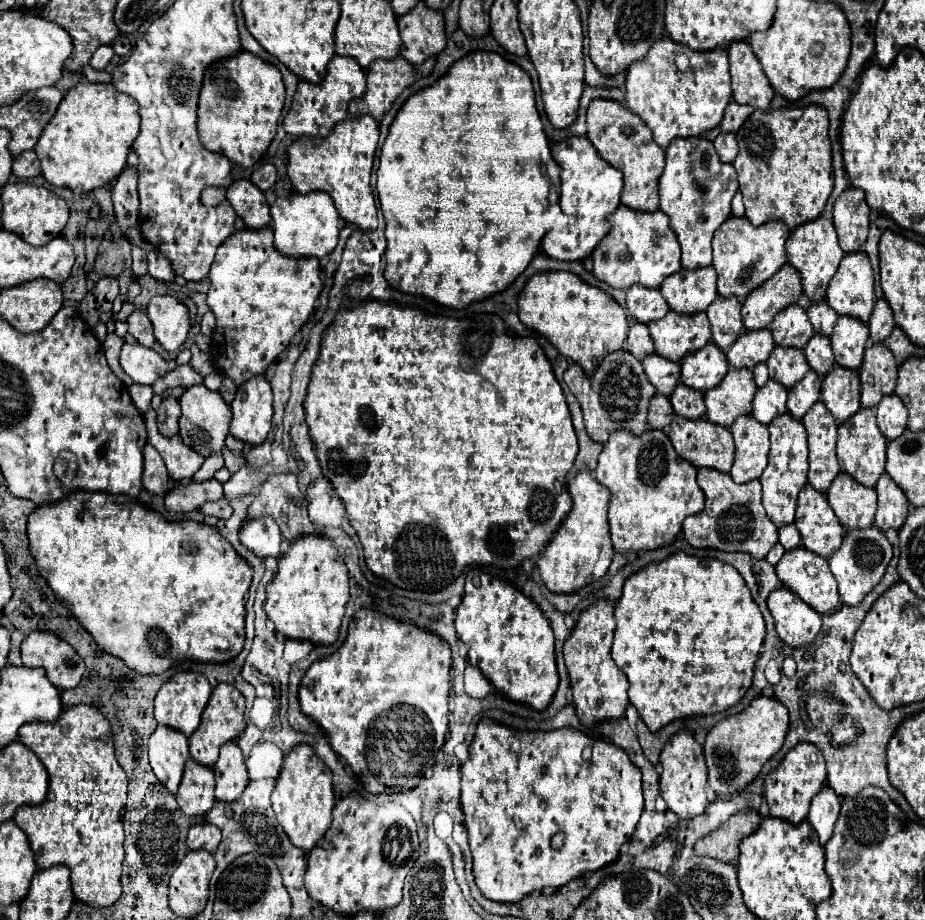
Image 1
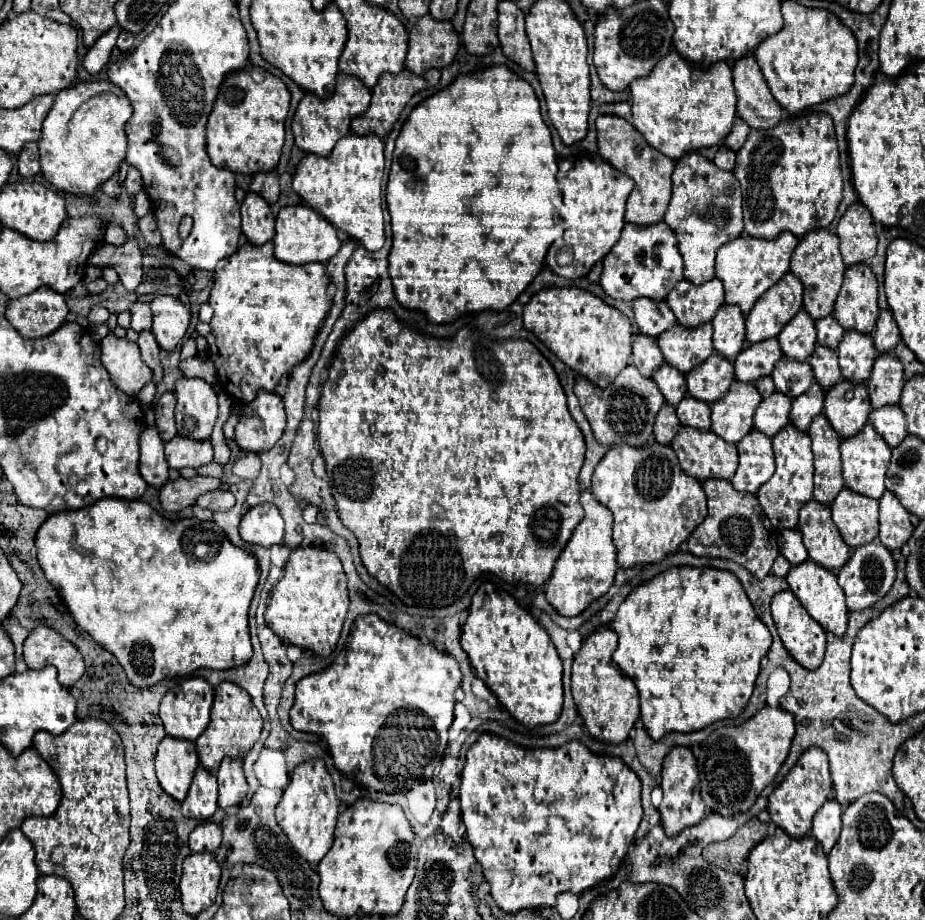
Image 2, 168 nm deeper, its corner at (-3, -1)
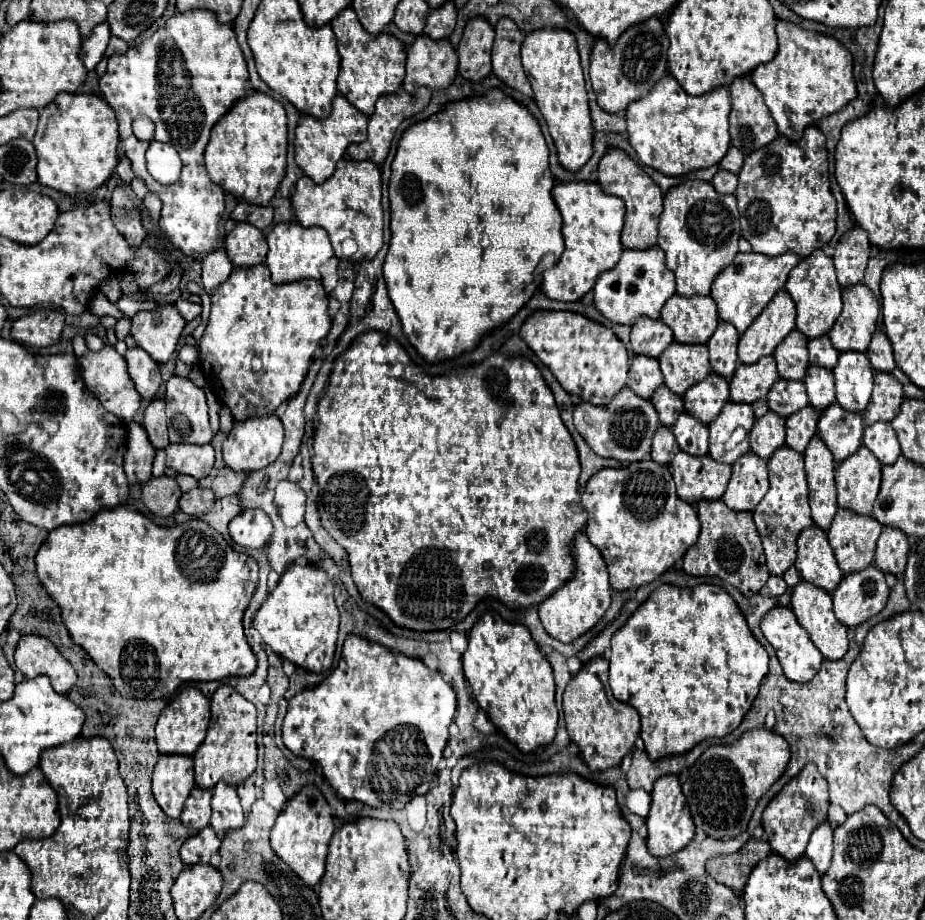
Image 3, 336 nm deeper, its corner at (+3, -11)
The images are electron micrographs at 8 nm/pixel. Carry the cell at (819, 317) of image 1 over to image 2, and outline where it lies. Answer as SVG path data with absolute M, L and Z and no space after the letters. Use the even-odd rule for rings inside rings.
M831 315L815 321L815 327L817 327L817 343L823 347L829 347L829 349L837 349L837 345L843 339L843 333L845 333L843 327Z

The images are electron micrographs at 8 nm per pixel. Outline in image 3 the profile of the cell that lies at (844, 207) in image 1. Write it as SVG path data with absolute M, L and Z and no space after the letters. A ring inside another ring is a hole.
M851 227L835 245L835 271L837 271L837 281L839 285L851 287L861 283L863 273L867 269L871 245L867 239L867 233L861 227Z

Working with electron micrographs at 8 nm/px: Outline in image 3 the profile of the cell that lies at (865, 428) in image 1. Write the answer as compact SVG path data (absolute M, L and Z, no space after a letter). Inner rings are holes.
M861 445L857 453L837 463L835 485L839 507L861 515L871 515L879 493L879 483L881 463L877 463L877 457L865 445Z

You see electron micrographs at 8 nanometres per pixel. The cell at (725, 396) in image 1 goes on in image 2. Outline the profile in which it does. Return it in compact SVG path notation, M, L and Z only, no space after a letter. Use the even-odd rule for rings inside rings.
M751 383L731 385L729 393L711 405L711 431L731 445L737 445L753 429L753 413L761 395Z

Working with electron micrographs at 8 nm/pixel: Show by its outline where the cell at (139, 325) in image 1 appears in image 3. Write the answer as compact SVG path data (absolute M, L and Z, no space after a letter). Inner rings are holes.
M141 347L129 349L125 353L125 359L127 359L129 375L131 375L137 391L141 393L143 399L151 401L159 389L159 383L161 383L157 361L149 359L149 355L145 355L145 351L141 351Z

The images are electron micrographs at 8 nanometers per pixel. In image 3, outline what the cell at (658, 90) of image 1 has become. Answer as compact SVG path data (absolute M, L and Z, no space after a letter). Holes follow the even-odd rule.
M663 75L649 95L629 103L627 133L639 161L665 175L683 175L693 169L717 165L729 149L731 99L725 87L717 87L701 97L693 97L673 79Z

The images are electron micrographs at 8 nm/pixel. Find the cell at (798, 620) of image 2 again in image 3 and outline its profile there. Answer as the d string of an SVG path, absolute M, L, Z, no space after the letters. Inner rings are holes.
M773 607L763 617L761 631L767 637L767 641L773 645L773 649L775 649L775 653L779 657L779 663L781 663L787 679L797 681L797 683L805 683L805 681L811 681L817 675L817 671L821 667L821 661L823 661L823 655L813 645L813 641L809 639L807 631L799 625L799 621L797 621L797 617L795 617L791 607Z

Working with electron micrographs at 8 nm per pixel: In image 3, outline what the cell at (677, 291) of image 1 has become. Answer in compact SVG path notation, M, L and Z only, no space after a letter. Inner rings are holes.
M673 295L663 311L661 321L671 327L679 343L707 343L713 335L719 317L713 297L681 297Z

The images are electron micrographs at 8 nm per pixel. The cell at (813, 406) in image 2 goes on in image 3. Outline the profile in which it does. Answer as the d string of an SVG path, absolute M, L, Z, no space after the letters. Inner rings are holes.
M807 405L787 417L787 445L799 453L805 451L809 439L817 433L817 411Z

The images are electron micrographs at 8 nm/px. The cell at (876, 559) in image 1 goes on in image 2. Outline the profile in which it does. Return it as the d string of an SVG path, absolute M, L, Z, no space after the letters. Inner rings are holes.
M877 541L855 549L851 553L851 559L837 573L837 579L839 579L839 587L845 593L849 611L863 611L863 609L875 605L881 597L885 597L889 593L889 589L895 581L895 563L893 563L891 551L883 549L883 545L879 545Z

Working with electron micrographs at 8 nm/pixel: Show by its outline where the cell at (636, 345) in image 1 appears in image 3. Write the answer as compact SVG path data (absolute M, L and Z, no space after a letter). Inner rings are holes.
M635 355L629 367L629 387L643 399L649 399L659 385L663 385L663 375L657 359L647 359L647 355Z

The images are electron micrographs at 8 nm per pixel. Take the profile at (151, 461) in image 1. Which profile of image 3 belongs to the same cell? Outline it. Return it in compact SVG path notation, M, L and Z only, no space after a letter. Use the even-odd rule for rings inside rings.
M129 423L129 441L127 441L127 453L125 453L125 475L131 485L143 485L153 475L153 459L155 449L149 443L145 429L139 423Z

